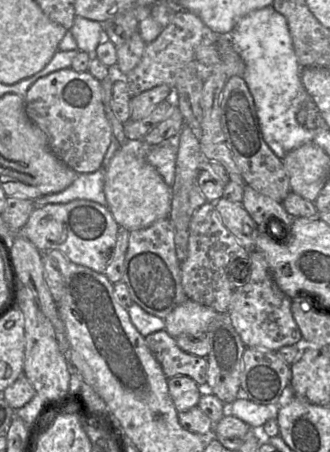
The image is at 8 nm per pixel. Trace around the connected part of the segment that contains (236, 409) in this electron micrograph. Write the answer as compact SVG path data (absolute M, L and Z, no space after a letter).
M244 393L230 405L227 405L228 413L241 419L253 429L262 429L265 423L273 418L277 418L279 406L262 405L248 399Z

